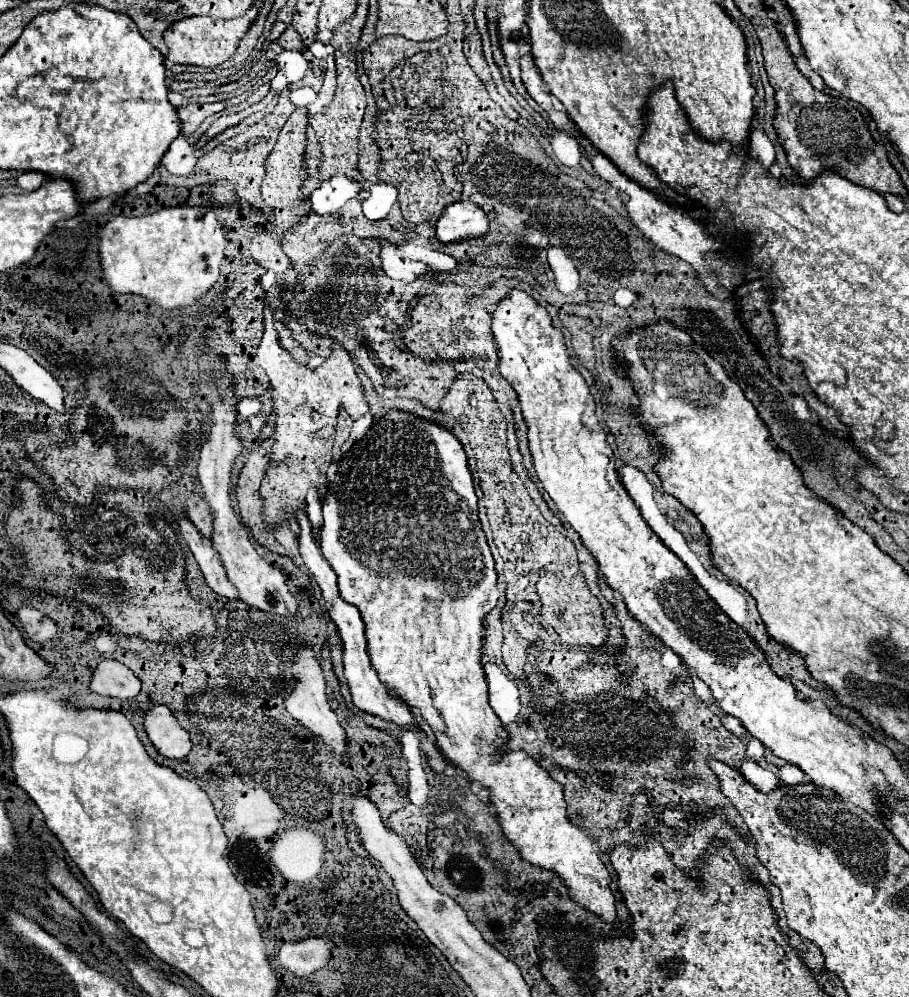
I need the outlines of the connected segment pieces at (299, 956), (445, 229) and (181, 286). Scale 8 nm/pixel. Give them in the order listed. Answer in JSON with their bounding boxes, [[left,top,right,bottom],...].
[[278,937,332,977],[436,201,488,243],[100,207,224,309]]

